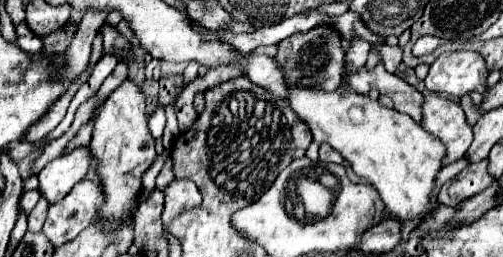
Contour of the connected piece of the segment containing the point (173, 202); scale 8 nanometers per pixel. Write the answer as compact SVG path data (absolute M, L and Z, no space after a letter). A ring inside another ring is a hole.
M171 180L165 188L165 210L163 210L163 224L167 228L169 220L191 206L199 206L201 194L191 180Z

